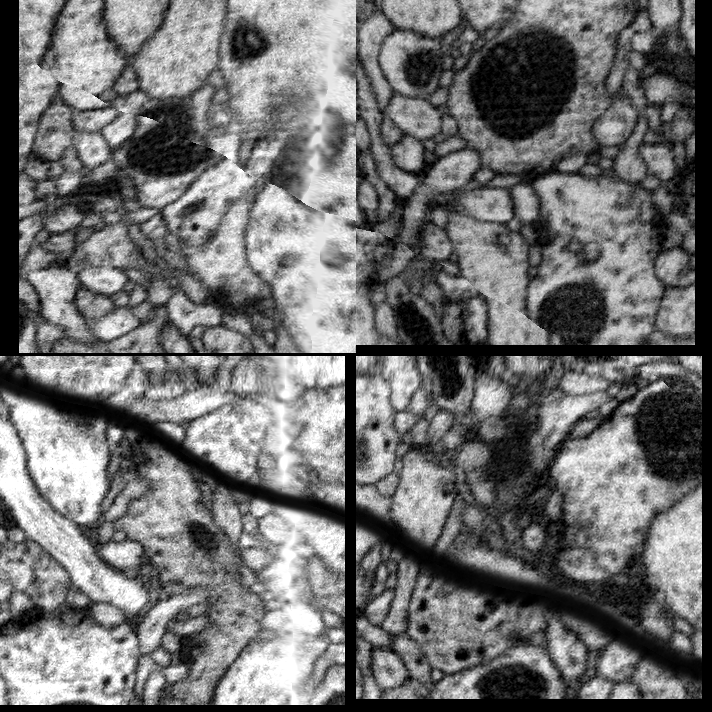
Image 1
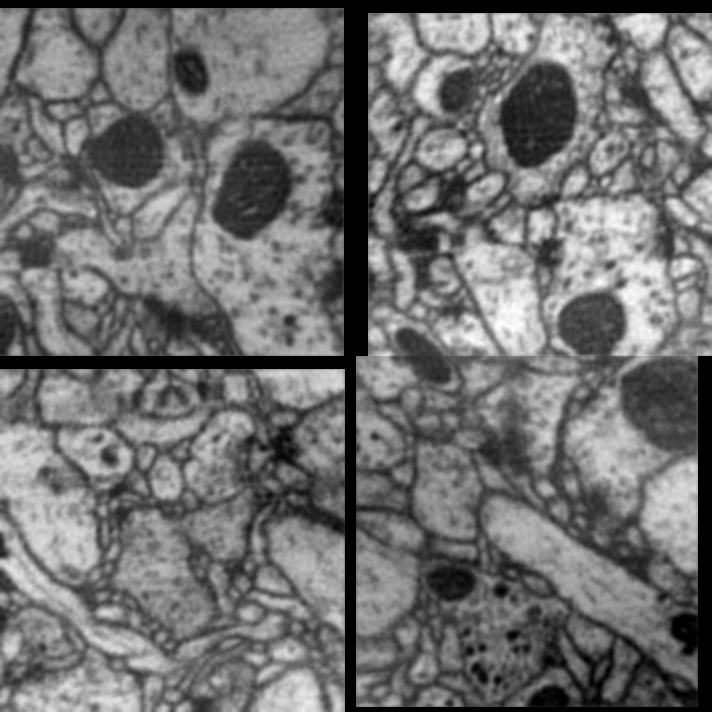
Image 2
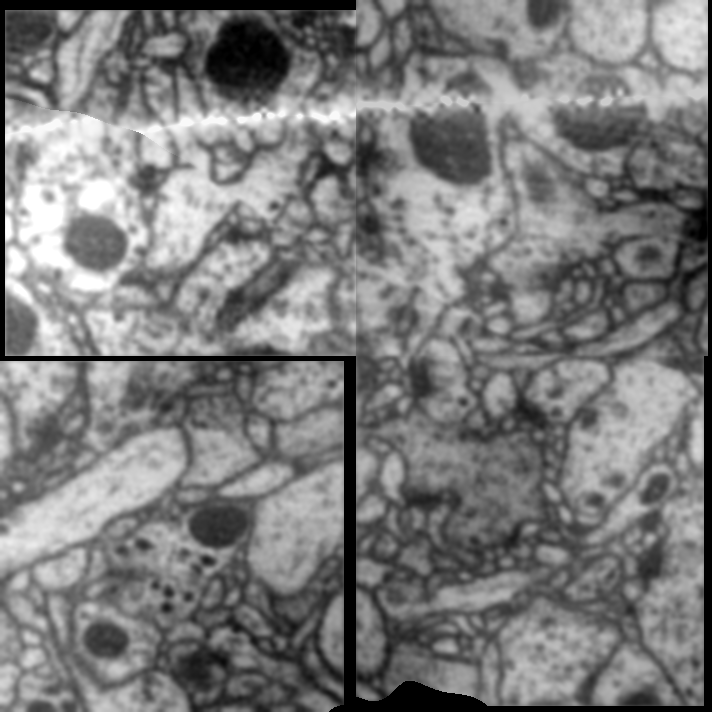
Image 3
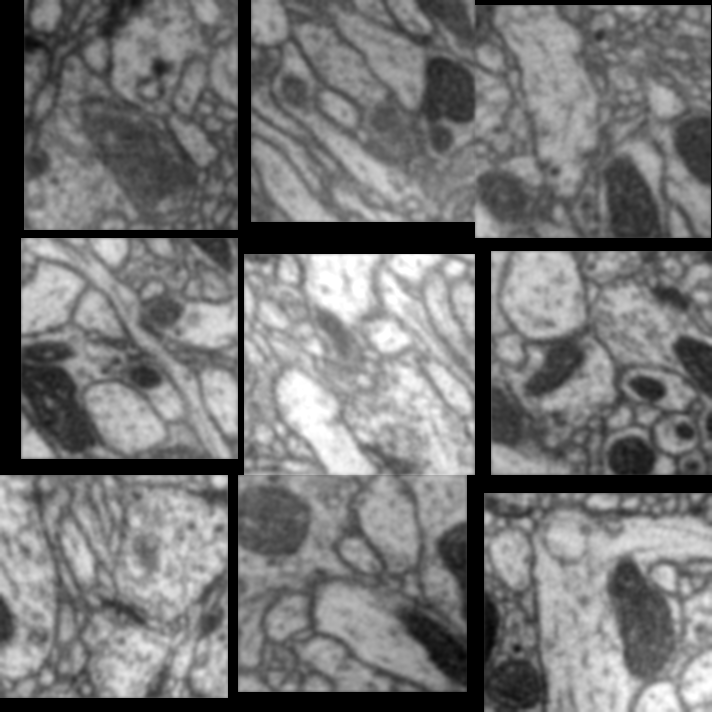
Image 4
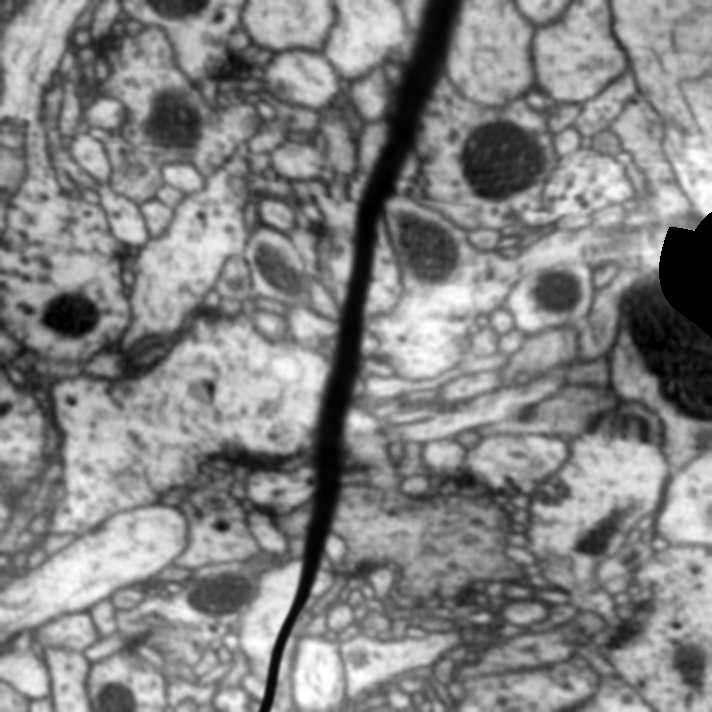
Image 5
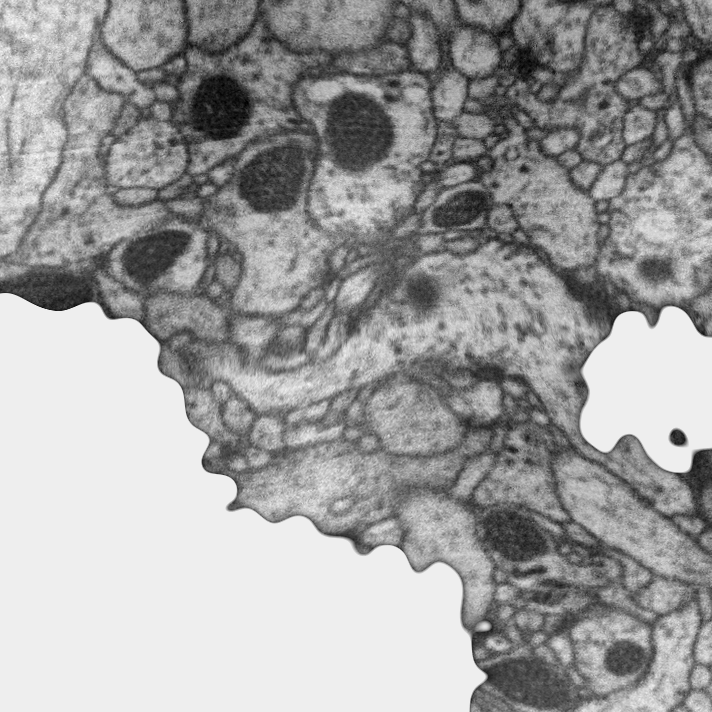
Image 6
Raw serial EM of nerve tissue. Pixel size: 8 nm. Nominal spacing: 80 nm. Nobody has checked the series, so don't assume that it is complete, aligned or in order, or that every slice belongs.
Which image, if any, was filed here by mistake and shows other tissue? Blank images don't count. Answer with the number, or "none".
4

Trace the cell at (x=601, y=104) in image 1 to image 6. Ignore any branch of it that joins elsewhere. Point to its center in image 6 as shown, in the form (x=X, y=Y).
(x=585, y=101)

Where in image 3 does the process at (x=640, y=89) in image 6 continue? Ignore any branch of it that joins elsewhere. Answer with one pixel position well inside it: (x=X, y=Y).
(x=172, y=46)

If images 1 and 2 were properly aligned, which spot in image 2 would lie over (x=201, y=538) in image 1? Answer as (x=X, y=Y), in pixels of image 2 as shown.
(x=191, y=593)

